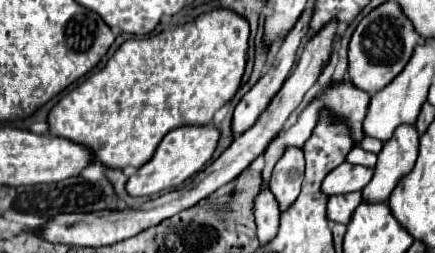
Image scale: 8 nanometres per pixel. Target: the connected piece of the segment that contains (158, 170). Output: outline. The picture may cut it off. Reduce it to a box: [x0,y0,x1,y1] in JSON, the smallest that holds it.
[125,126,219,196]

